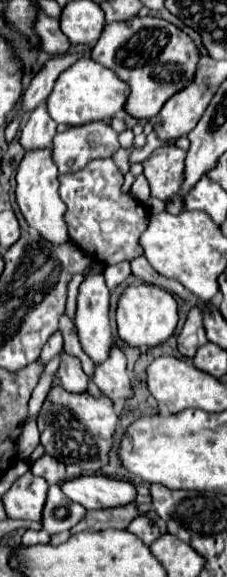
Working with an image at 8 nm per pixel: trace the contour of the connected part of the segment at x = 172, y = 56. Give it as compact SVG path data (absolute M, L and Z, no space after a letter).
M134 17L108 23L92 49L92 59L116 71L116 75L130 85L126 111L136 119L152 119L172 95L194 81L200 51L176 25L158 17Z

